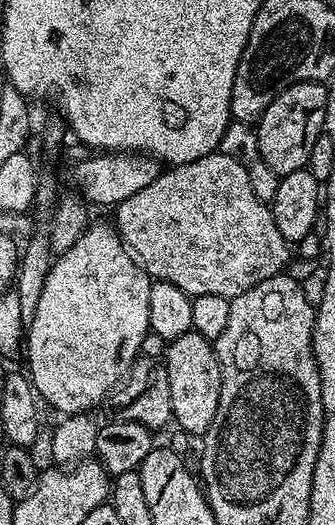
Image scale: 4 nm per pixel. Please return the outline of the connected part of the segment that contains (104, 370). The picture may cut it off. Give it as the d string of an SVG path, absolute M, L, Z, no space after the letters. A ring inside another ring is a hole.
M94 222L85 228L85 232L71 245L71 249L66 251L52 262L52 266L47 273L47 281L43 285L43 293L39 297L39 306L35 309L35 321L27 328L27 346L24 348L24 358L29 358L27 374L33 381L33 390L37 392L42 400L45 399L54 407L61 411L62 416L73 414L83 414L92 412L95 408L108 400L111 392L120 384L121 380L129 374L129 367L142 354L141 346L145 343L145 335L150 334L149 330L149 302L151 301L151 280L140 266L135 262L130 250L121 241L121 236L117 234L112 226L105 223Z

